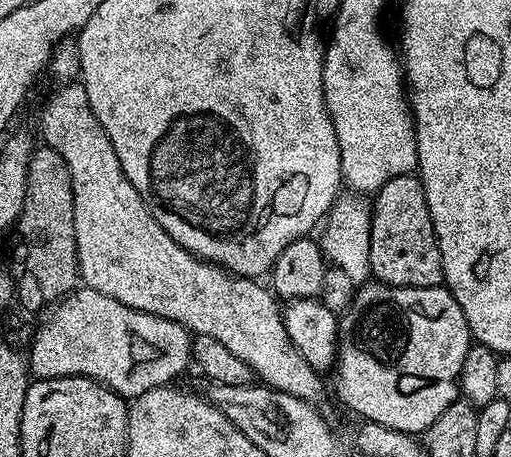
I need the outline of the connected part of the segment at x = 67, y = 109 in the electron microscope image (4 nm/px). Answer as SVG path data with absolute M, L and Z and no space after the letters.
M62 84L57 89L42 106L41 141L60 152L60 156L64 156L64 164L68 164L74 193L74 231L81 281L89 289L104 296L112 296L112 300L120 300L120 304L128 308L155 314L158 318L167 318L185 326L191 335L203 334L212 336L212 340L220 340L220 344L224 344L228 352L240 356L240 360L250 366L251 375L259 383L268 385L273 390L288 392L305 402L317 403L317 398L322 394L323 375L311 368L308 360L304 360L304 356L300 356L300 352L292 344L284 328L283 307L279 299L267 287L266 291L261 286L261 281L239 278L224 267L206 262L192 252L180 248L180 244L176 244L176 240L172 240L172 236L168 236L168 232L160 228L157 220L150 215L146 201L124 176L122 165L116 156L116 148L112 148L108 132L102 127L100 120L96 120L92 104L88 104L86 89L81 84Z

